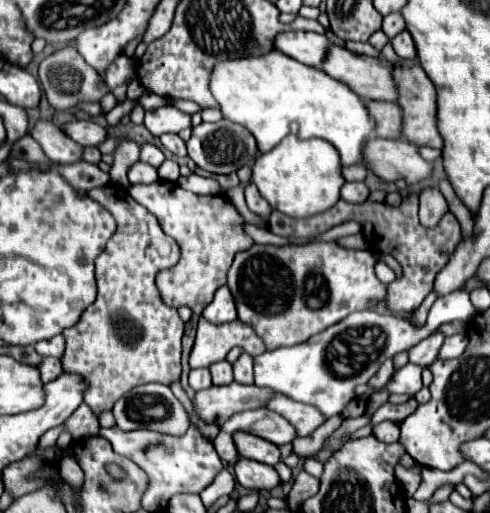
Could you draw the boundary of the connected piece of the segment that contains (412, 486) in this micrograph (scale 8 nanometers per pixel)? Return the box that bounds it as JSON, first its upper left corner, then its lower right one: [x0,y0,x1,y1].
[395,464,421,496]

